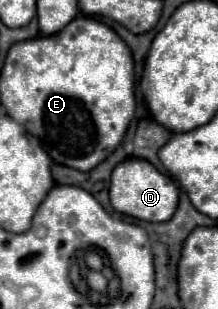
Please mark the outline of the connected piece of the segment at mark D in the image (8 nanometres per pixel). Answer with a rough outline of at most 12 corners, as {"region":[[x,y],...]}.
{"region":[[127,157],[111,173],[115,211],[169,221],[179,187],[147,159]]}

